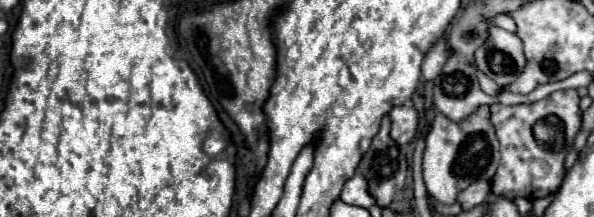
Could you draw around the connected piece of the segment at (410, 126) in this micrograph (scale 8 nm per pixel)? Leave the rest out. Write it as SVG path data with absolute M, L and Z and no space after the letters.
M393 107L391 113L391 139L397 141L399 145L407 145L415 133L417 133L417 125L419 125L419 113L415 107Z

